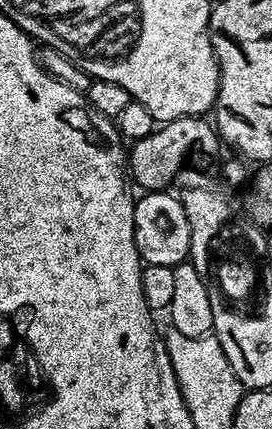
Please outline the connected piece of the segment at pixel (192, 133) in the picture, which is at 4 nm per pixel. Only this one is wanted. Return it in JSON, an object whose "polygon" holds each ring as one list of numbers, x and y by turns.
{"polygon":[[204,116,194,118,175,118,173,122,165,122,152,131,150,136,131,143,126,154,126,166,130,171,130,178,136,182,144,192,160,192,172,182,172,177,184,166,184,161,191,154,212,154,216,150,218,134]]}

